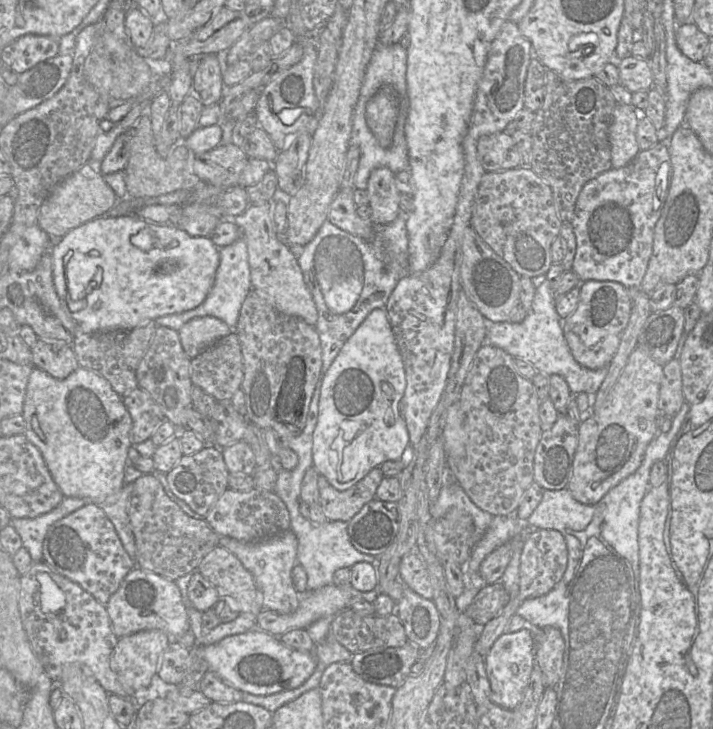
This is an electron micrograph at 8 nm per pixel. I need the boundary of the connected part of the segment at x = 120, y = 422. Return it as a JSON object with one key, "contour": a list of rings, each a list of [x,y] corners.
{"contour":[[[33,366],[28,379],[23,410],[25,435],[42,454],[46,466],[65,497],[76,497],[102,505],[125,485],[124,470],[128,464],[132,419],[123,398],[109,381],[92,370],[78,367],[65,379],[56,379]]]}

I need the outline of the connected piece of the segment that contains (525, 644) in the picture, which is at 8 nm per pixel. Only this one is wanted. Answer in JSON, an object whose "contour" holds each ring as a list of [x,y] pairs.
{"contour":[[[533,628],[503,633],[486,655],[485,666],[491,688],[491,702],[504,709],[515,710],[524,697],[534,667]]]}

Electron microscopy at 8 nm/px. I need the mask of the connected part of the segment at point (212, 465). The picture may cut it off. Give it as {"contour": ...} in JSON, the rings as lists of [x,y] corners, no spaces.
{"contour":[[[205,445],[200,451],[191,455],[182,455],[176,465],[167,473],[171,491],[184,501],[202,518],[229,488],[229,470],[225,464],[222,451],[215,445]]]}

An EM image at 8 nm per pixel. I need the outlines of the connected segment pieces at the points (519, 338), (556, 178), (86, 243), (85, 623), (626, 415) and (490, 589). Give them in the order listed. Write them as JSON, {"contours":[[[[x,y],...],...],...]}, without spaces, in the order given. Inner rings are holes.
{"contours":[[[[546,279],[535,289],[534,299],[530,310],[526,317],[520,323],[506,322],[491,322],[487,321],[486,343],[501,348],[513,358],[520,358],[534,367],[537,372],[545,375],[557,374],[565,379],[570,391],[576,395],[580,392],[585,392],[588,395],[595,395],[608,374],[608,367],[603,367],[596,370],[591,370],[581,366],[573,357],[571,350],[564,337],[564,319],[556,311],[555,302],[553,299],[553,289],[550,287],[549,281]]],[[[545,68],[544,100],[531,131],[530,168],[551,188],[562,223],[571,223],[584,185],[612,168],[608,134],[615,106],[609,88],[595,77],[566,80]]],[[[136,215],[100,216],[96,217],[72,230],[53,245],[50,249],[52,256],[53,282],[63,310],[70,315],[76,325],[86,333],[106,332],[114,330],[132,330],[142,324],[154,321],[156,318],[181,313],[200,305],[206,298],[219,266],[219,248],[210,237],[191,236],[180,227],[171,224],[155,224],[144,222]],[[86,301],[86,306],[76,312],[70,311],[69,302]]],[[[42,561],[33,562],[30,569],[20,577],[19,609],[31,647],[55,684],[60,684],[66,665],[80,664],[86,667],[109,694],[130,699],[112,668],[112,656],[119,638],[112,629],[105,605],[98,602],[79,584],[53,571]],[[41,572],[50,575],[65,593],[66,604],[59,612],[42,611],[41,585],[37,579],[37,574]]],[[[636,346],[599,409],[578,425],[578,444],[567,485],[580,503],[593,505],[641,465],[648,444],[657,435],[656,417],[663,366]]],[[[501,582],[486,585],[470,603],[463,603],[463,613],[477,625],[486,625],[501,613],[511,600]]]]}

